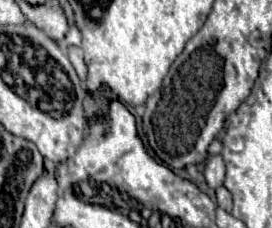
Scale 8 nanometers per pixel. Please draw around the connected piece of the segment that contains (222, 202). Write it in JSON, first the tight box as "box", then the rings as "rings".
{"box":[216,187,232,211],"rings":[[[218,187],[216,189],[216,201],[218,201],[218,207],[222,207],[224,211],[232,211],[232,195],[226,187]]]}

